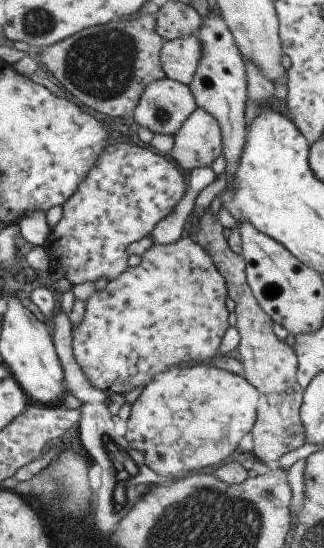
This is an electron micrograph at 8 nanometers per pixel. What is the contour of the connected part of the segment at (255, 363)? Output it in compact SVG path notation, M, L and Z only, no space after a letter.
M207 208L197 218L197 225L196 243L206 251L216 270L222 275L227 294L234 302L233 311L236 316L234 326L239 335L236 350L242 363L244 373L242 376L259 394L256 418L251 428L251 452L256 460L272 466L282 454L295 450L306 442L299 416L303 390L296 382L297 358L293 349L274 335L270 318L262 312L246 282L244 261L241 255L234 254L234 251L230 250L227 239L222 235L222 226L217 216L213 216Z

